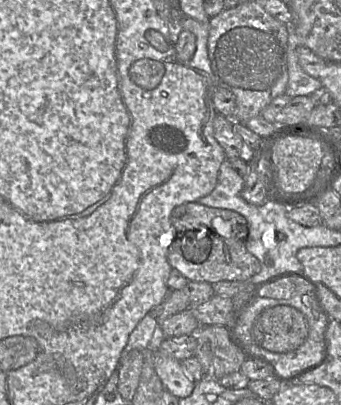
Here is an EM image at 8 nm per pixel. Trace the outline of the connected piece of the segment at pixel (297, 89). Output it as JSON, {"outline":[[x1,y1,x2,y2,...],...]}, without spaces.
{"outline":[[293,23,287,24,288,47,287,47,287,71,288,83,285,93,290,97,310,96,314,91,322,87,321,81,306,74,301,68,296,49,299,47]]}

